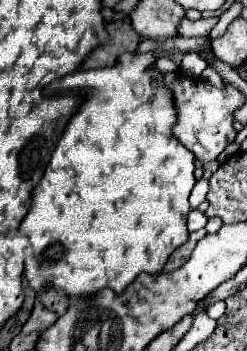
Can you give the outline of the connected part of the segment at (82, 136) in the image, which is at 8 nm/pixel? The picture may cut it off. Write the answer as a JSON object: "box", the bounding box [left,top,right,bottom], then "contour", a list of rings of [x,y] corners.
{"box":[19,52,197,298],"contour":[[[125,52],[117,58],[115,66],[101,68],[101,70],[73,72],[73,74],[61,78],[61,80],[51,82],[45,88],[45,92],[47,94],[53,94],[53,92],[81,92],[83,102],[77,108],[77,112],[71,116],[71,120],[67,122],[67,126],[63,130],[63,136],[59,138],[59,142],[55,146],[51,162],[45,168],[43,178],[39,180],[39,184],[31,192],[31,208],[29,208],[27,216],[23,218],[23,222],[19,226],[19,234],[29,238],[29,244],[31,244],[31,250],[33,250],[31,252],[31,262],[25,262],[25,278],[29,280],[31,288],[35,292],[41,292],[45,282],[51,282],[53,288],[59,288],[65,294],[79,296],[79,298],[87,298],[87,296],[95,294],[101,288],[113,288],[115,292],[123,292],[135,280],[137,274],[141,274],[141,272],[147,272],[147,274],[161,272],[161,268],[163,268],[165,260],[171,256],[171,252],[175,248],[179,248],[181,244],[185,244],[185,240],[189,236],[185,220],[187,220],[187,214],[189,214],[189,194],[191,194],[191,190],[197,182],[195,176],[193,176],[195,156],[193,156],[193,152],[189,152],[173,136],[173,126],[177,124],[177,110],[175,110],[175,102],[173,102],[173,92],[169,90],[169,86],[165,86],[163,78],[161,78],[161,72],[155,68],[155,54],[153,52],[145,52],[145,54]]]}

